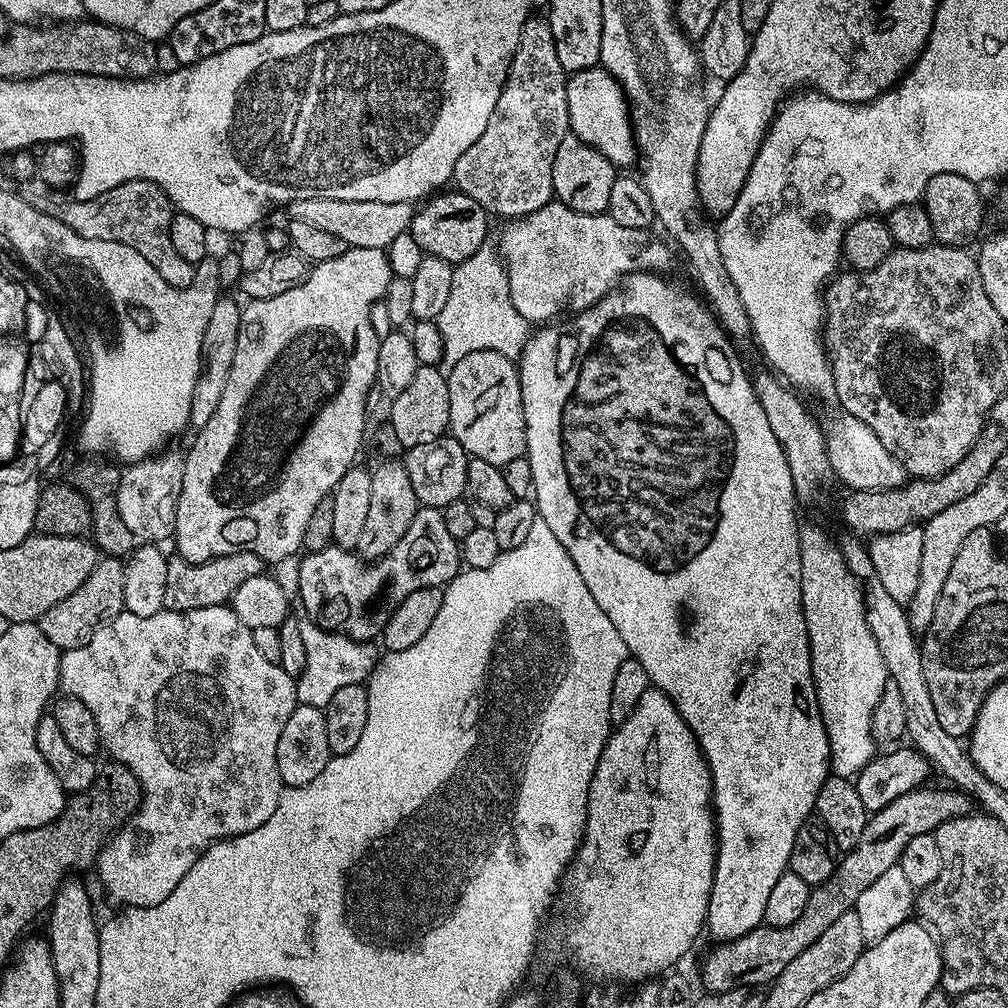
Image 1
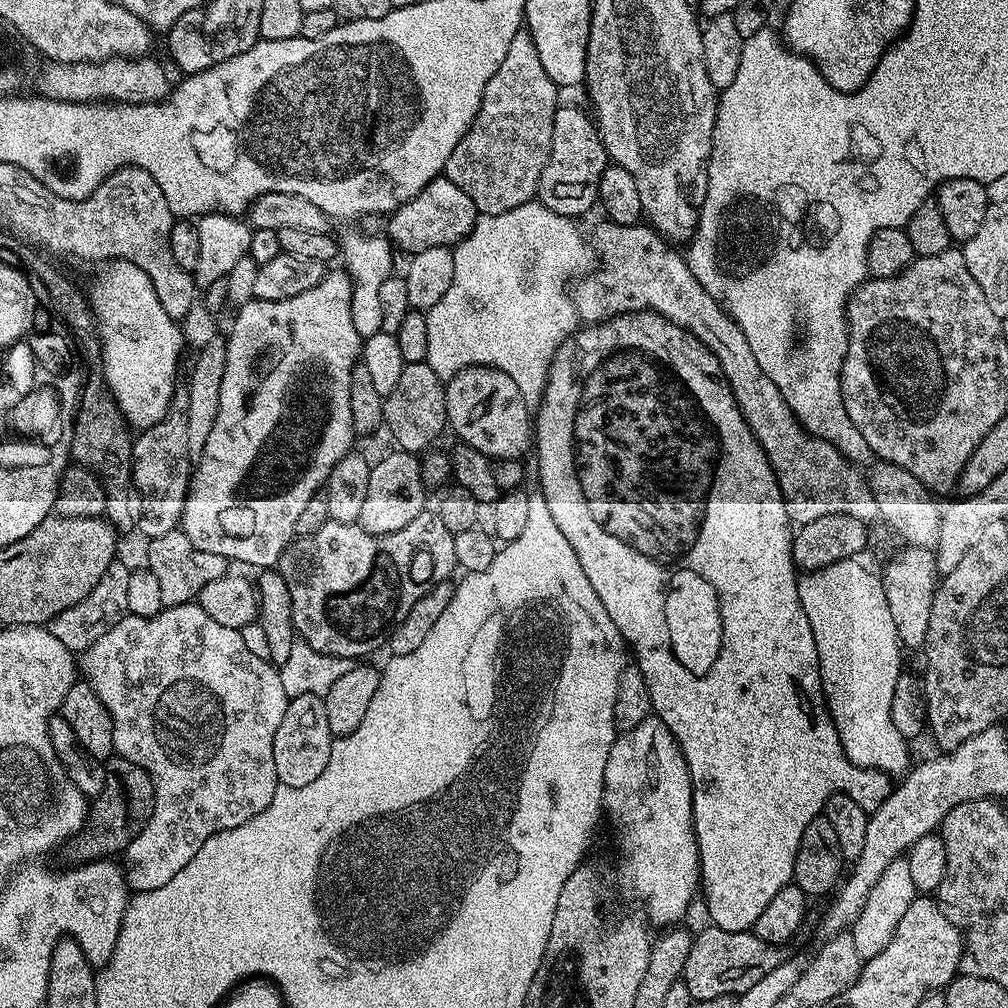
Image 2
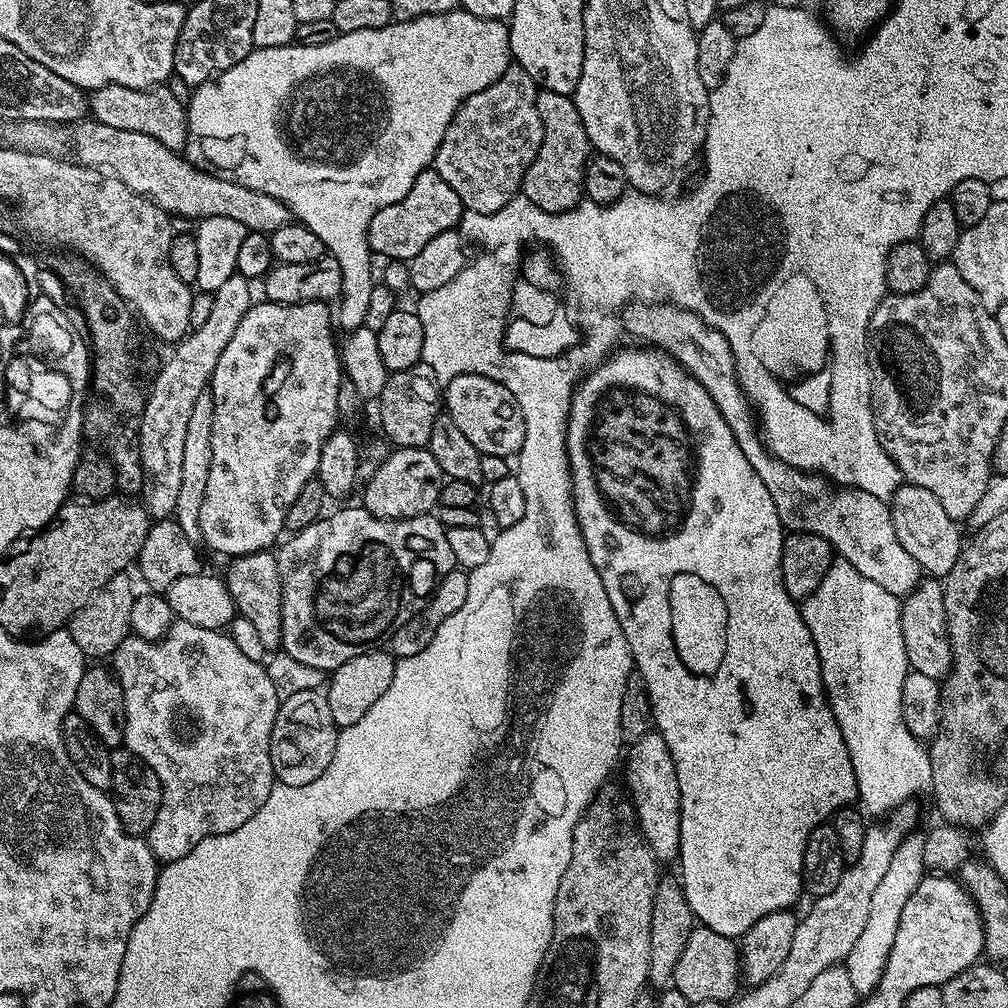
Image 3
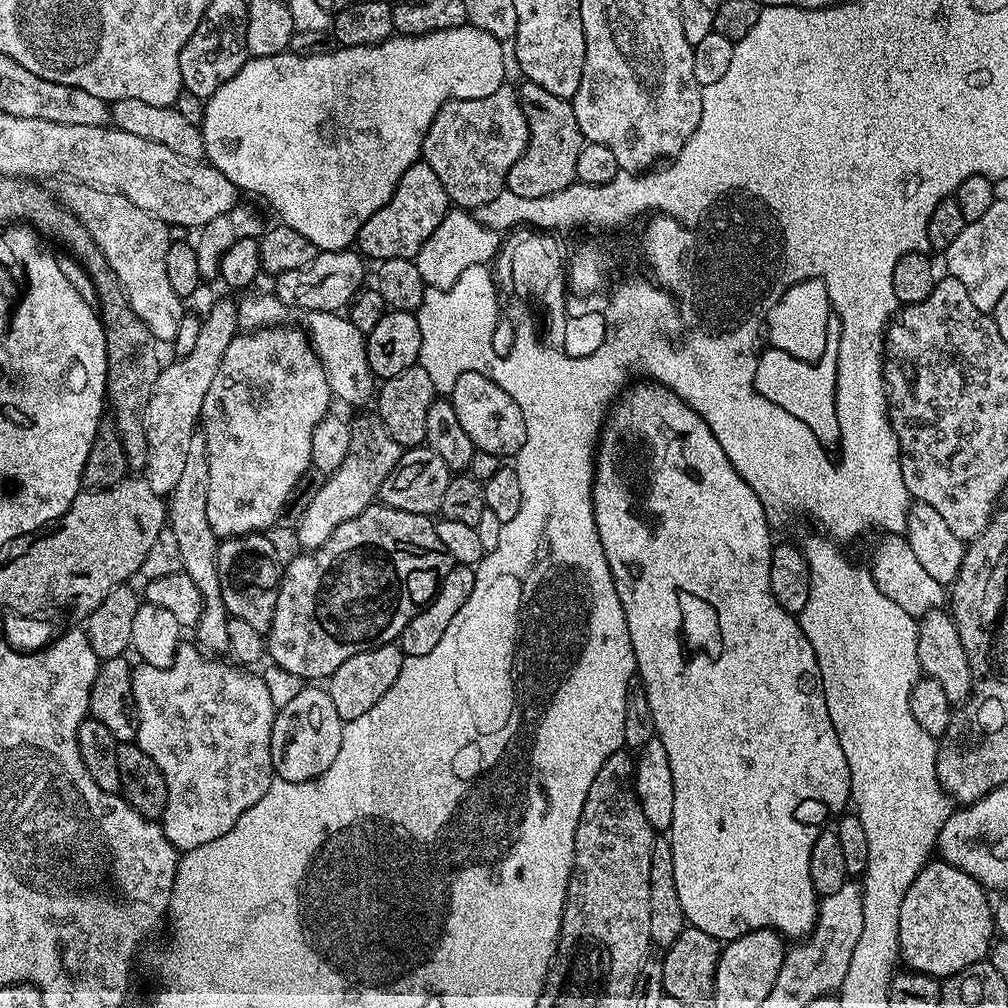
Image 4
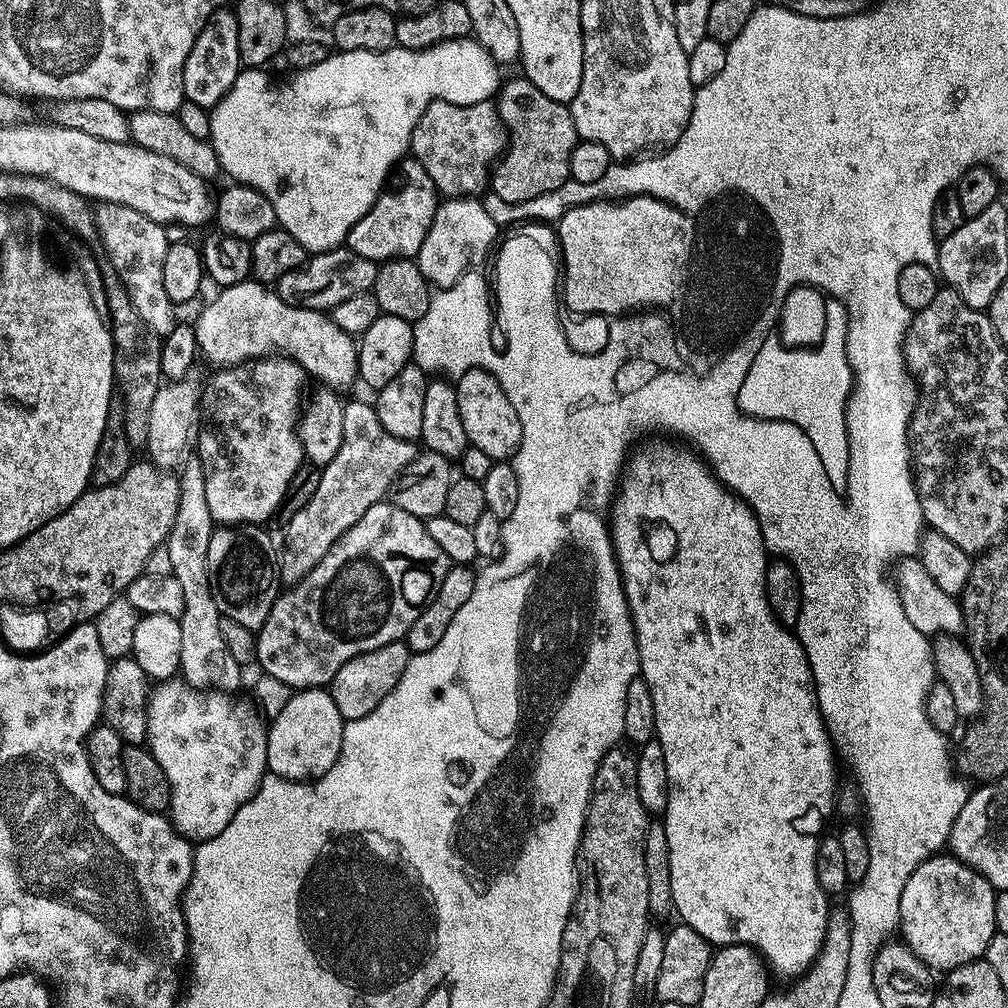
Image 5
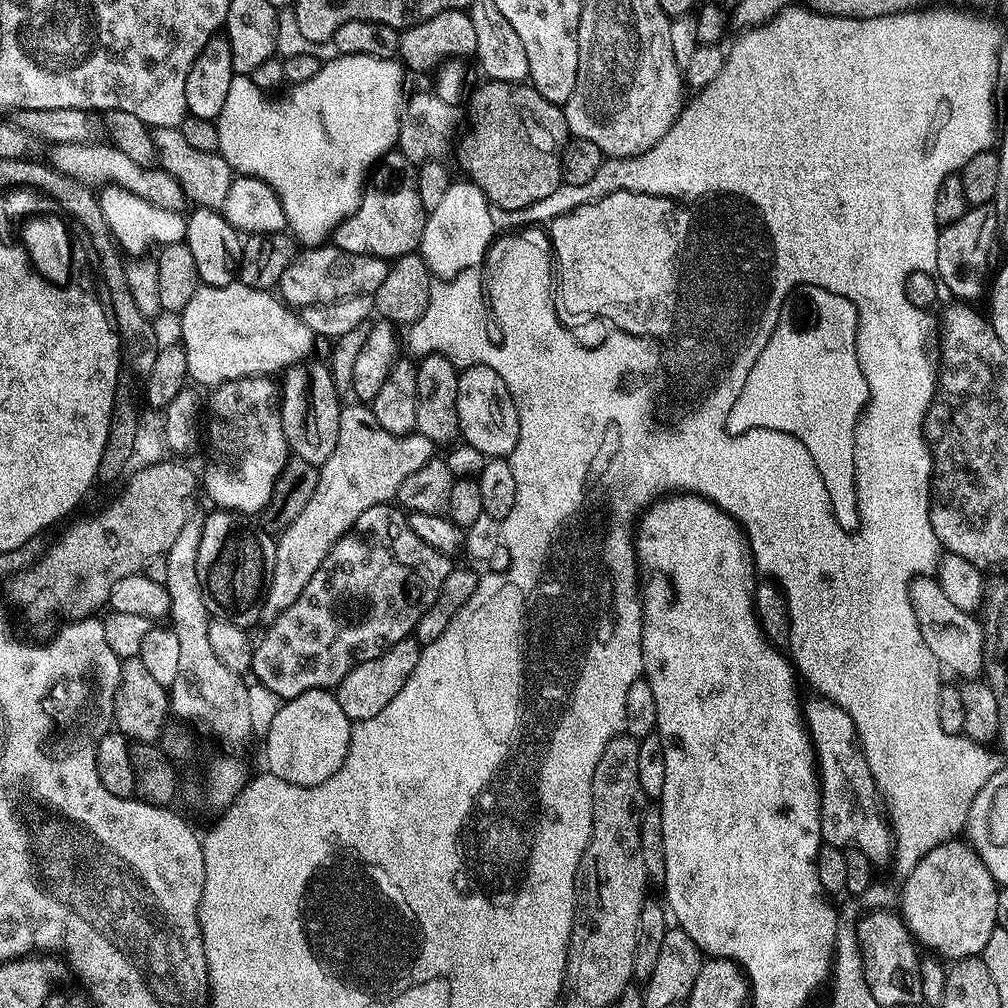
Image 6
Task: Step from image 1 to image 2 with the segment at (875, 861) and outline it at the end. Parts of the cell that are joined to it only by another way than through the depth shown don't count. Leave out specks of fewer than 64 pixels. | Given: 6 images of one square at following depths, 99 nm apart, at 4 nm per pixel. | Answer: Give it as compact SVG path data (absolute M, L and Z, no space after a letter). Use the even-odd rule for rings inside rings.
M715 926L707 927L695 933L682 977L693 1001L719 996L737 997L741 992L750 990L750 986L756 985L761 978L766 978L766 974L782 966L786 959L781 945L758 938L755 931L731 932Z

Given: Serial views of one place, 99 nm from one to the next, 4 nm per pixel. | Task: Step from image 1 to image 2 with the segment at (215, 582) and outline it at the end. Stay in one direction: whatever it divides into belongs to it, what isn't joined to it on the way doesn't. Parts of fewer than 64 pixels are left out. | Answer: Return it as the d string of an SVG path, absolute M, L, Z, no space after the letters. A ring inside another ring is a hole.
M180 528L170 530L170 534L151 537L147 544L146 568L158 578L163 607L173 608L193 603L199 597L202 586L210 586L210 582L218 582L218 578L229 575L229 560L222 558L222 554L209 554L206 550L198 550Z

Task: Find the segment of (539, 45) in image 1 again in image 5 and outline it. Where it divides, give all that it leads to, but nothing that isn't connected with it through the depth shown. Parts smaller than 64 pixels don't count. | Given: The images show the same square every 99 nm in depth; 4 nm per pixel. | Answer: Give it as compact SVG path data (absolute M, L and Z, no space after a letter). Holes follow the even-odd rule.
M431 100L414 126L410 152L415 160L422 162L441 197L472 198L489 187L491 164L505 146L504 124L493 103L451 104Z

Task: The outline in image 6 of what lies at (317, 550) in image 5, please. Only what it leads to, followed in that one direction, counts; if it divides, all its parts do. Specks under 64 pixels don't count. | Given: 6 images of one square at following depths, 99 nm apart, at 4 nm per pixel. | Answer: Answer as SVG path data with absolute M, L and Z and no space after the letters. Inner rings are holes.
M357 402L341 407L338 418L338 442L335 443L330 458L319 467L320 477L318 486L314 486L314 495L311 496L310 502L306 502L306 510L302 510L302 514L298 514L298 518L294 518L294 522L290 522L290 526L279 533L276 540L274 578L270 578L268 593L260 611L260 620L265 625L271 625L282 613L290 610L294 602L298 602L298 594L306 590L306 585L310 583L310 578L314 578L318 566L322 566L326 554L330 554L333 546L352 529L358 518L362 518L362 514L366 514L366 510L370 510L370 506L396 500L396 491L400 489L402 482L406 482L406 478L410 478L414 470L421 469L422 466L426 466L426 462L434 459L432 451L434 445L430 438L419 434L399 436L390 434L390 430L382 430L382 426L378 426L378 418L374 418L367 403Z

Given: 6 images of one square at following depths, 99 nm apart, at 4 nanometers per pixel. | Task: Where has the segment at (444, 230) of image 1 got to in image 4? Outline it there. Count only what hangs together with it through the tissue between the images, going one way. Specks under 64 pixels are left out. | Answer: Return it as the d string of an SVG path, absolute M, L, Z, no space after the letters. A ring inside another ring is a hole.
M417 162L408 167L400 179L396 192L362 226L358 237L358 248L369 261L381 262L386 259L404 258L411 260L422 250L426 238L438 230L442 218L450 211L450 201L438 174L427 162Z

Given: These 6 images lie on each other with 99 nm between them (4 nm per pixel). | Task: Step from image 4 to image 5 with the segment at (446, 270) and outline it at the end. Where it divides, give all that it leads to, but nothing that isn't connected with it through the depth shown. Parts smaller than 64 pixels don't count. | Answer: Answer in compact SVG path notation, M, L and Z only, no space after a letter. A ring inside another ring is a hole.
M445 199L437 207L434 214L434 222L430 222L430 230L426 234L426 242L422 242L420 253L414 258L415 262L421 268L421 272L428 280L429 285L435 286L437 289L449 288L454 286L454 282L458 282L458 278L462 278L464 272L480 266L476 264L482 263L487 256L489 259L490 253L493 251L494 245L498 240L496 232L498 232L498 226L494 222L494 218L490 218L490 214L486 214L483 203L479 199Z

